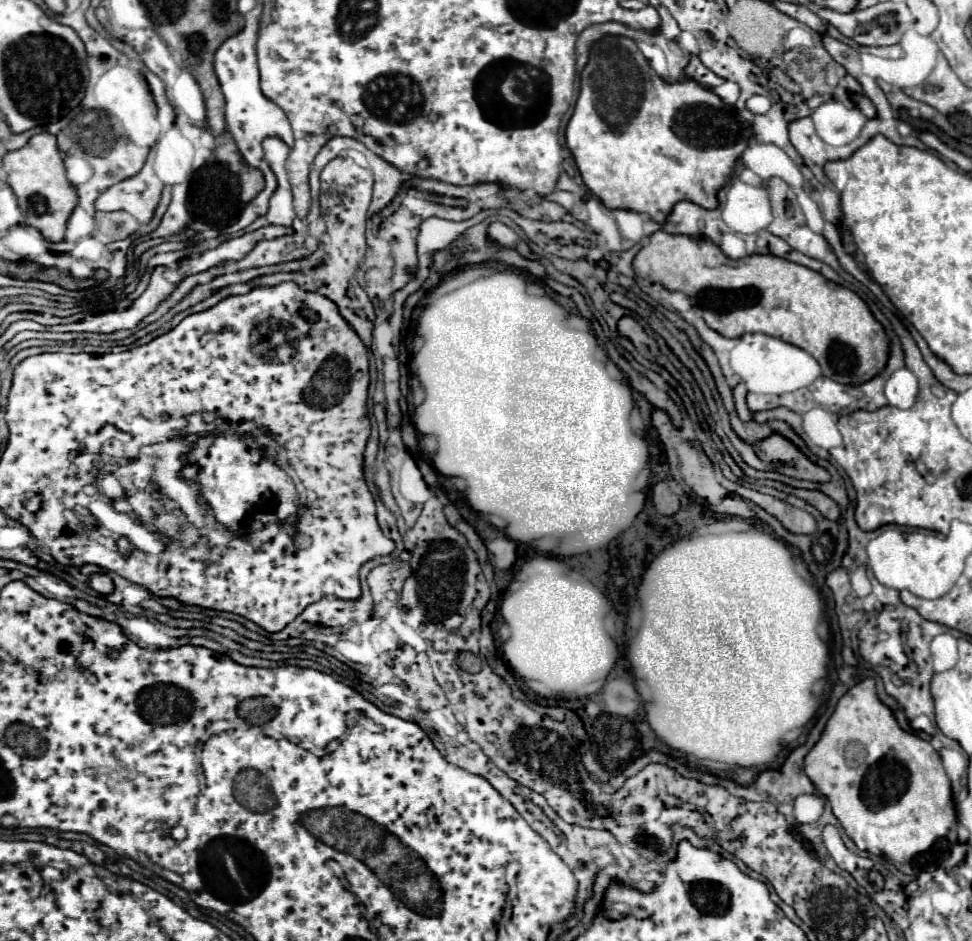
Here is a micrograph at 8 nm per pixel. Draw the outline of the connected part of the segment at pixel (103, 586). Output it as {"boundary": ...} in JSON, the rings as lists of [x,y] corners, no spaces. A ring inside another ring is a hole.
{"boundary":[[[104,573],[92,575],[92,577],[90,577],[90,587],[92,587],[94,591],[98,591],[100,595],[110,595],[110,593],[114,591],[112,579],[110,579],[108,575],[104,575]]]}

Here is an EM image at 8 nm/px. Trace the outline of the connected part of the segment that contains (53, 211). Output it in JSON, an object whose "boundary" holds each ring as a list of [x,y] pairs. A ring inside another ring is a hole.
{"boundary":[[[48,131],[34,135],[22,149],[6,153],[2,167],[8,173],[8,185],[18,197],[18,207],[26,217],[26,225],[36,227],[48,241],[62,241],[66,221],[72,209],[78,205],[78,195],[66,179],[62,155],[56,147],[56,137]]]}

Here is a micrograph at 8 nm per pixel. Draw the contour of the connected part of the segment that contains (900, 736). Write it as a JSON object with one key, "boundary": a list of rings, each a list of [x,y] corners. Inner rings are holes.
{"boundary":[[[864,679],[864,681],[860,681],[858,685],[854,685],[852,689],[848,689],[846,695],[842,695],[842,699],[838,701],[838,705],[836,705],[836,709],[834,709],[830,721],[826,723],[826,729],[824,729],[820,741],[818,741],[818,743],[812,747],[812,751],[806,755],[804,771],[806,771],[806,775],[810,777],[810,781],[818,787],[818,791],[830,801],[836,819],[842,823],[846,835],[856,843],[856,847],[858,847],[860,851],[868,851],[868,853],[874,853],[874,855],[884,857],[886,861],[894,863],[894,865],[896,865],[902,873],[906,873],[906,875],[914,875],[914,873],[916,873],[912,859],[914,859],[918,853],[930,849],[938,839],[946,837],[950,843],[956,843],[956,809],[954,809],[954,801],[952,801],[952,783],[950,783],[950,779],[946,777],[946,769],[944,769],[944,765],[942,765],[940,753],[932,747],[930,741],[926,741],[926,739],[922,739],[922,737],[918,737],[918,735],[914,735],[914,733],[908,733],[908,731],[900,729],[900,725],[898,725],[894,713],[878,699],[874,679]]]}

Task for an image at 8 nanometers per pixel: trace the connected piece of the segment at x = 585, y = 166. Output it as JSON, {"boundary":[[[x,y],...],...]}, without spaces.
{"boundary":[[[606,35],[592,43],[588,63],[580,73],[580,95],[566,125],[566,147],[570,149],[584,185],[608,209],[632,209],[648,213],[652,221],[664,223],[676,201],[692,201],[704,209],[718,205],[716,191],[734,175],[742,151],[752,141],[752,125],[726,105],[716,93],[700,87],[694,79],[666,81],[654,73],[636,41]]]}

